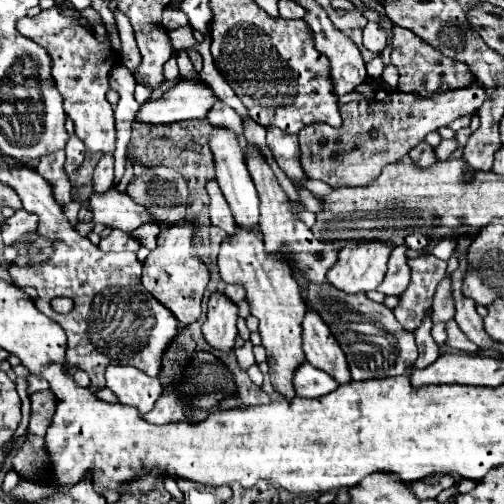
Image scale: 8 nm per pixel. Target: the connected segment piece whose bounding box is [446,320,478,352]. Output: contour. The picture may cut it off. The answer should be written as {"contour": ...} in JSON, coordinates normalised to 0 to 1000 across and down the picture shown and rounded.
{"contour":[[[905,635],[885,639],[885,687],[893,687],[897,694],[913,694],[913,698],[948,698],[948,687],[940,679],[933,679],[921,659],[913,655],[913,647],[905,647]]]}

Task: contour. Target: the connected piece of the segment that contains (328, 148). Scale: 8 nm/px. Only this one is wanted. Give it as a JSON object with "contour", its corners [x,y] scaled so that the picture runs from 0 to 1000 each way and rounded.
{"contour":[[[940,159],[925,175],[861,187],[861,194],[782,183],[762,202],[702,198],[675,212],[679,254],[663,258],[643,246],[615,246],[591,266],[599,337],[611,353],[631,353],[659,373],[726,369],[766,325],[782,325],[806,310],[829,282],[841,278],[845,266],[869,258],[873,250],[889,250],[913,230],[944,226],[964,194],[964,175]]]}

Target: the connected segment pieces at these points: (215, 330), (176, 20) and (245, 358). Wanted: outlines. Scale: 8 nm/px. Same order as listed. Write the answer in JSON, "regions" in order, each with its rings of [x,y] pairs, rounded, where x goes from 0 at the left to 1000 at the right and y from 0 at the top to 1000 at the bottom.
{"regions":[[[[425,583],[413,599],[413,631],[401,647],[405,675],[433,698],[452,702],[468,675],[468,635],[472,611],[448,587]]],[[[329,16],[329,20],[325,20],[321,48],[329,52],[329,60],[345,60],[345,56],[353,56],[353,52],[377,52],[369,28],[361,28],[361,20],[341,20],[341,16]]],[[[488,679],[480,690],[464,690],[464,706],[480,734],[492,734],[508,718],[504,702],[500,702],[500,679]]]]}

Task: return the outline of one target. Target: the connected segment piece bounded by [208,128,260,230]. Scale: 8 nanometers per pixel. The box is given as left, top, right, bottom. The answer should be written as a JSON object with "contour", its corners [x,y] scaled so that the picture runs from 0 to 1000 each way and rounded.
{"contour":[[[425,254],[417,274],[413,274],[413,290],[417,290],[417,302],[425,310],[425,333],[429,333],[429,361],[468,433],[468,444],[484,456],[508,456],[512,452],[512,381],[504,373],[504,361],[492,345],[492,333],[488,333],[488,321],[484,321],[484,310],[480,310],[480,298],[472,290],[472,270],[464,266],[464,258],[452,258],[452,254]]]}

